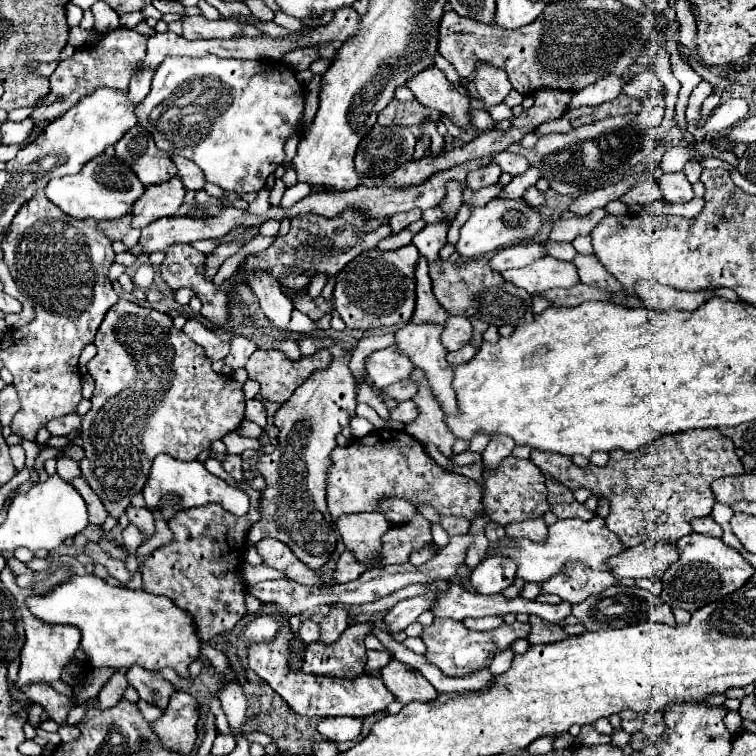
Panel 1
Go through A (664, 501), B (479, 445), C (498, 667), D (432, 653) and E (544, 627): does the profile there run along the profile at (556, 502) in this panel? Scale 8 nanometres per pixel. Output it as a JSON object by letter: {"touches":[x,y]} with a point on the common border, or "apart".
{"A":{"touches":[561,483]},"B":"apart","C":"apart","D":"apart","E":"apart"}

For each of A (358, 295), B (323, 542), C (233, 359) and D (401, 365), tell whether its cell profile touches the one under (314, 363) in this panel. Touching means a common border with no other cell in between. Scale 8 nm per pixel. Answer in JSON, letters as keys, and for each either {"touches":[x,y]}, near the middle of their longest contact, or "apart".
{"A":"apart","B":{"touches":[307,378]},"C":{"touches":[250,356]},"D":"apart"}

